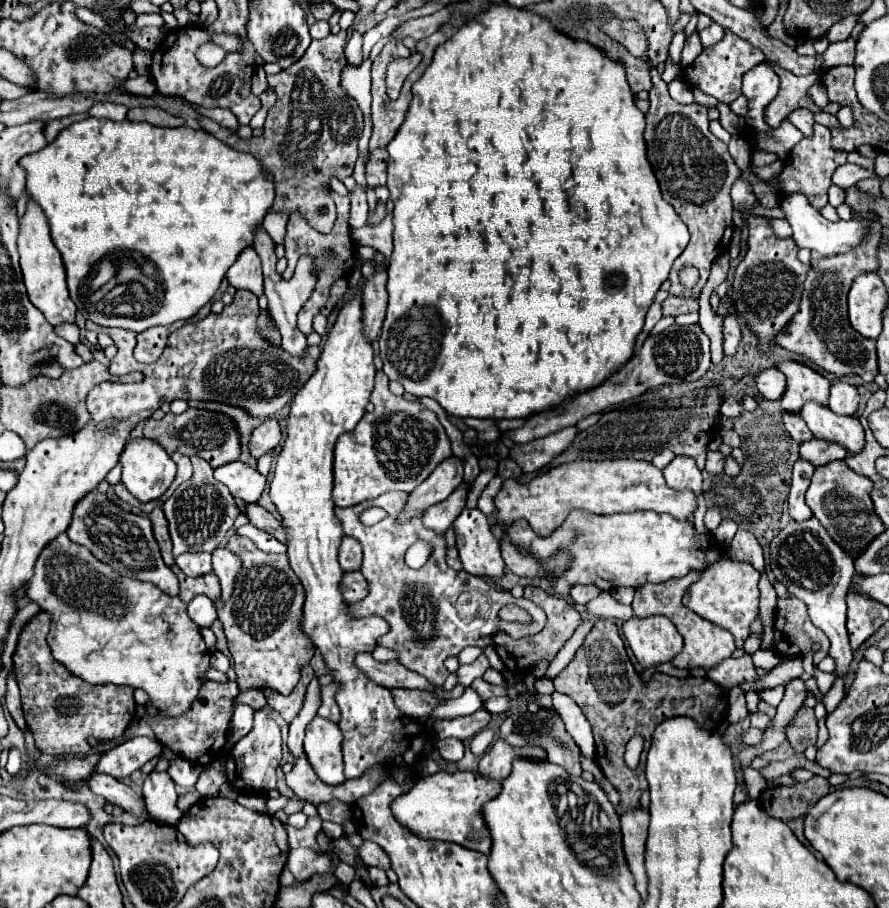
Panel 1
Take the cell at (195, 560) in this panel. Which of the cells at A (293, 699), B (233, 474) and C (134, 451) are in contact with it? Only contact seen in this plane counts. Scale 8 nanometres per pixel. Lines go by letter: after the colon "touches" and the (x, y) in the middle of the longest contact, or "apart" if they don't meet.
A: apart
B: apart
C: apart

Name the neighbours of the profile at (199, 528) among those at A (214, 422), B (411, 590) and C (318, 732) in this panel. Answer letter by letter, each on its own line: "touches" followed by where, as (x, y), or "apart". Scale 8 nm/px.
A: touches (203, 458)
B: apart
C: apart

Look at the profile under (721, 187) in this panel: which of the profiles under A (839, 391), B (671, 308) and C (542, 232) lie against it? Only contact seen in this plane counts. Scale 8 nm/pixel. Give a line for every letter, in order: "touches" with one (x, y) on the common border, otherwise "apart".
A: apart
B: touches (684, 296)
C: touches (664, 198)

